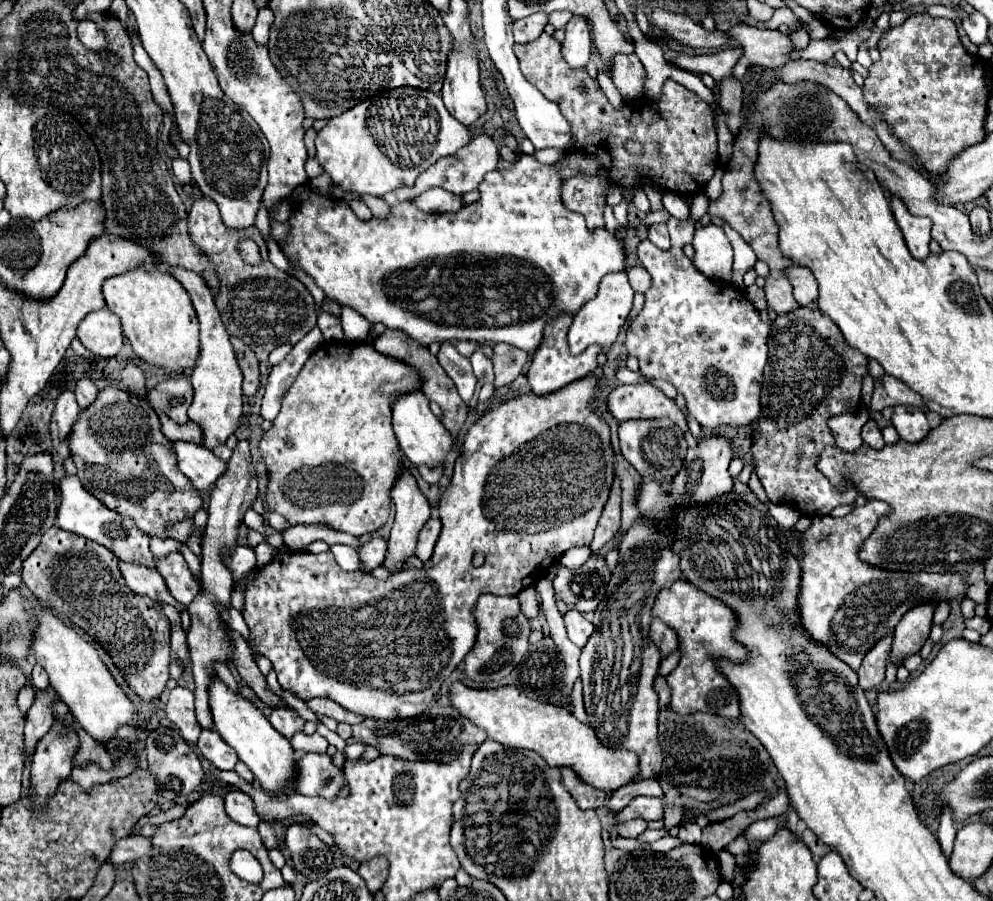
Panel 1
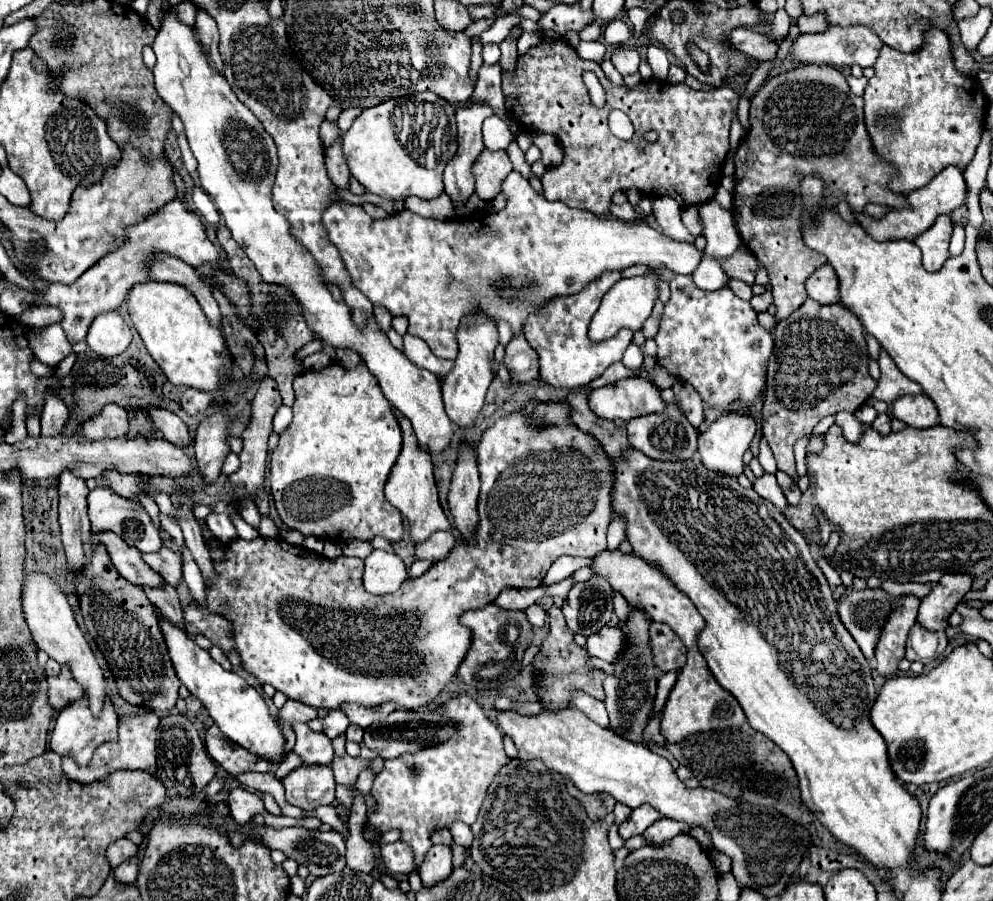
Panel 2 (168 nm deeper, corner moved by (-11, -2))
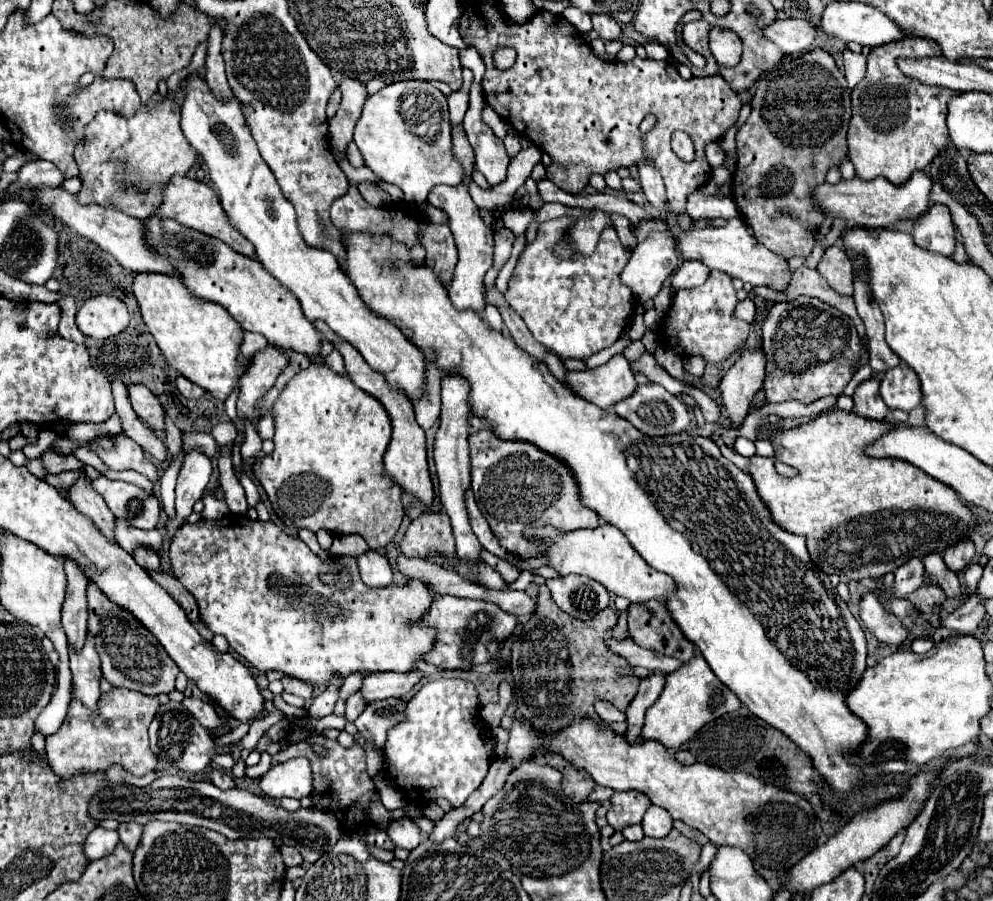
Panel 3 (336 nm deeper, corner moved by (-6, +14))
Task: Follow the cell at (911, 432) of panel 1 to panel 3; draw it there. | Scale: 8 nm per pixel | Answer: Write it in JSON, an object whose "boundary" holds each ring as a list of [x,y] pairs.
{"boundary":[[[898,364],[888,370],[880,382],[880,396],[888,408],[898,408],[904,412],[914,410],[922,402],[920,380],[906,364]]]}

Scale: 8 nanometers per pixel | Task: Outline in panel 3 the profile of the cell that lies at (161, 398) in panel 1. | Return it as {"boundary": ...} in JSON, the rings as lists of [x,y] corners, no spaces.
{"boundary":[[[178,376],[176,386],[178,386],[178,390],[180,390],[180,394],[182,394],[184,398],[200,398],[200,396],[204,394],[204,390],[202,390],[200,386],[196,386],[194,382],[190,382],[190,380],[184,378],[184,376]]]}

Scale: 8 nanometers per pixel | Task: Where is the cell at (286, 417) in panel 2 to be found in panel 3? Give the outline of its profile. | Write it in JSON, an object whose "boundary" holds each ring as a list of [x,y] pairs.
{"boundary":[[[270,410],[264,418],[260,418],[260,420],[254,424],[254,428],[256,428],[256,432],[258,432],[258,436],[260,436],[262,440],[270,440],[270,438],[274,436],[274,420],[272,420],[272,410]]]}

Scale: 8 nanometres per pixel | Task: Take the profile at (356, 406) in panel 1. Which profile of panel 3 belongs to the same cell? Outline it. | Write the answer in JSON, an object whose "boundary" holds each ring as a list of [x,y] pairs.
{"boundary":[[[310,364],[306,370],[298,372],[288,384],[286,388],[282,390],[282,394],[276,398],[274,406],[272,406],[272,412],[274,412],[274,452],[264,456],[260,462],[254,464],[254,476],[258,478],[258,482],[262,484],[264,492],[268,494],[268,500],[276,512],[276,516],[294,532],[298,532],[298,528],[310,528],[312,532],[318,532],[320,528],[328,530],[330,534],[360,534],[370,548],[384,548],[392,538],[394,534],[398,532],[400,528],[400,522],[404,518],[404,506],[402,506],[402,500],[400,500],[400,486],[390,478],[386,476],[386,470],[384,470],[384,462],[382,462],[382,456],[388,448],[388,440],[390,440],[390,434],[392,434],[392,426],[390,426],[390,418],[386,416],[386,410],[382,408],[382,404],[372,398],[370,394],[362,392],[360,388],[354,388],[352,380],[348,380],[346,376],[340,376],[336,372],[332,372],[326,364],[324,366],[318,366],[318,364]]]}

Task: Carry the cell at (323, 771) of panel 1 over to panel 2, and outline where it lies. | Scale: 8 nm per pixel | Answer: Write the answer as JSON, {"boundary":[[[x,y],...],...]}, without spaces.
{"boundary":[[[313,764],[299,766],[283,778],[287,802],[303,810],[313,810],[335,800],[335,778],[331,766]]]}

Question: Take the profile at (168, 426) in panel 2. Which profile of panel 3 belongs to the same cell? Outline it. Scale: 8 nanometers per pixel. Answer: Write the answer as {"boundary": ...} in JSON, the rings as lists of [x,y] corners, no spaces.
{"boundary":[[[130,384],[128,386],[128,400],[132,404],[132,410],[136,412],[136,416],[142,422],[146,422],[152,430],[164,430],[166,410],[162,408],[158,398],[146,386]]]}

